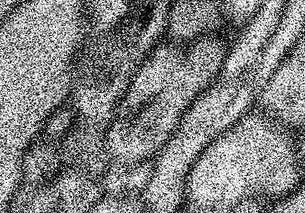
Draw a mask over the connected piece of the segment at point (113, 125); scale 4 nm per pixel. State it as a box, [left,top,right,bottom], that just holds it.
[106,36,225,163]

